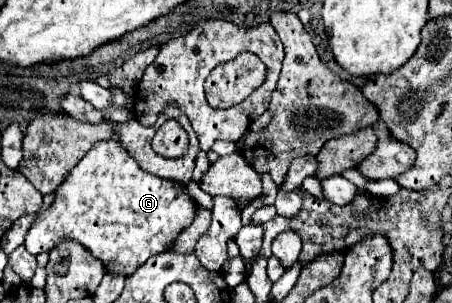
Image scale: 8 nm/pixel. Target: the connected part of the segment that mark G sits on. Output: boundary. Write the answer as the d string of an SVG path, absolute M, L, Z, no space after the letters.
M114 132L112 138L94 144L92 150L72 168L66 182L56 190L54 204L44 214L38 214L36 222L28 230L24 246L30 254L36 256L42 252L48 253L62 238L68 236L92 250L92 254L104 262L108 272L120 272L130 276L150 256L154 256L156 252L164 252L170 242L192 222L194 212L196 202L182 192L182 186L172 180L164 180L152 176L150 172L144 172L136 164L134 156L122 146L120 134Z

